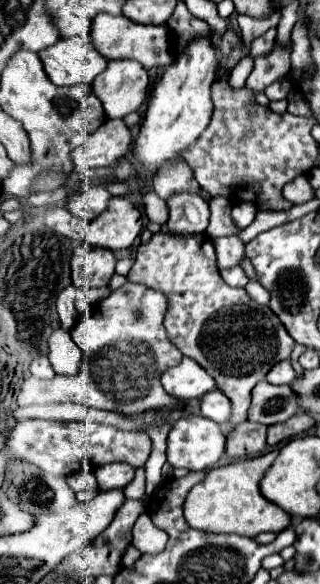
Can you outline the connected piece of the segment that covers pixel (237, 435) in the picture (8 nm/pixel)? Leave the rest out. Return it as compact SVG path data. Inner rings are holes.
M241 423L233 435L227 435L227 455L233 459L243 459L253 453L261 453L265 449L265 427L257 423Z

